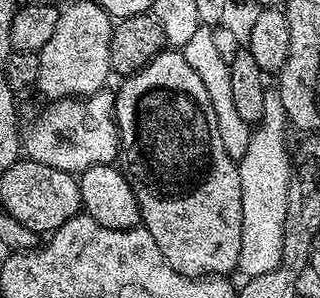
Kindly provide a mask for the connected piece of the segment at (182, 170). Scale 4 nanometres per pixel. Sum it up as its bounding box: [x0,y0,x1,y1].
[114,48,242,276]

